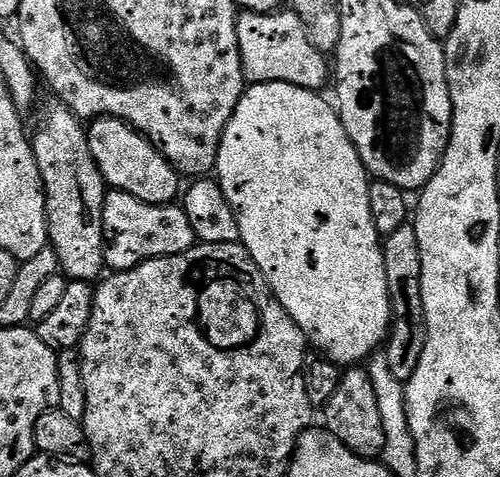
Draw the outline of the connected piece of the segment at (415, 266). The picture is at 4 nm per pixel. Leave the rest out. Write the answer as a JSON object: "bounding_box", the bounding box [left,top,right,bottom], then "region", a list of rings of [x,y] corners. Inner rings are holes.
{"bounding_box":[382,225,424,384],"region":[[[415,225],[398,228],[398,232],[383,239],[384,263],[386,264],[386,288],[392,305],[392,328],[388,331],[382,354],[390,366],[390,373],[403,384],[414,376],[424,347],[424,305],[422,304],[422,252],[418,248],[418,232]]]}

